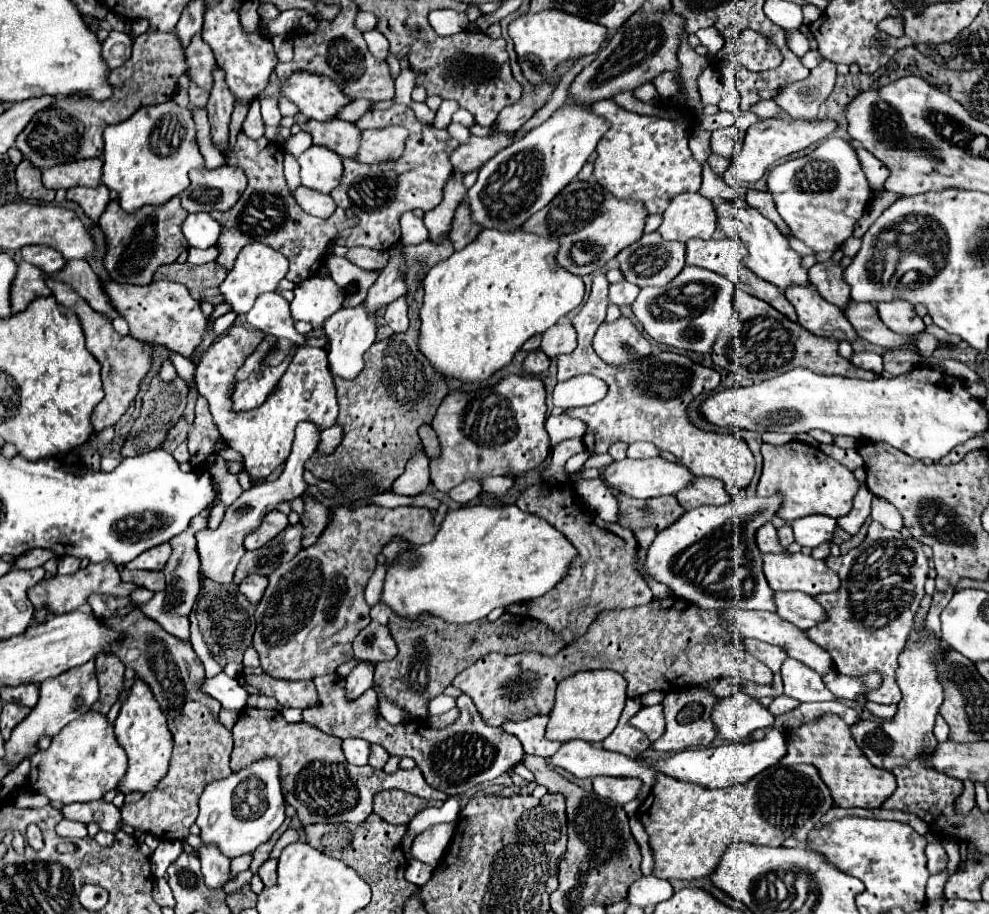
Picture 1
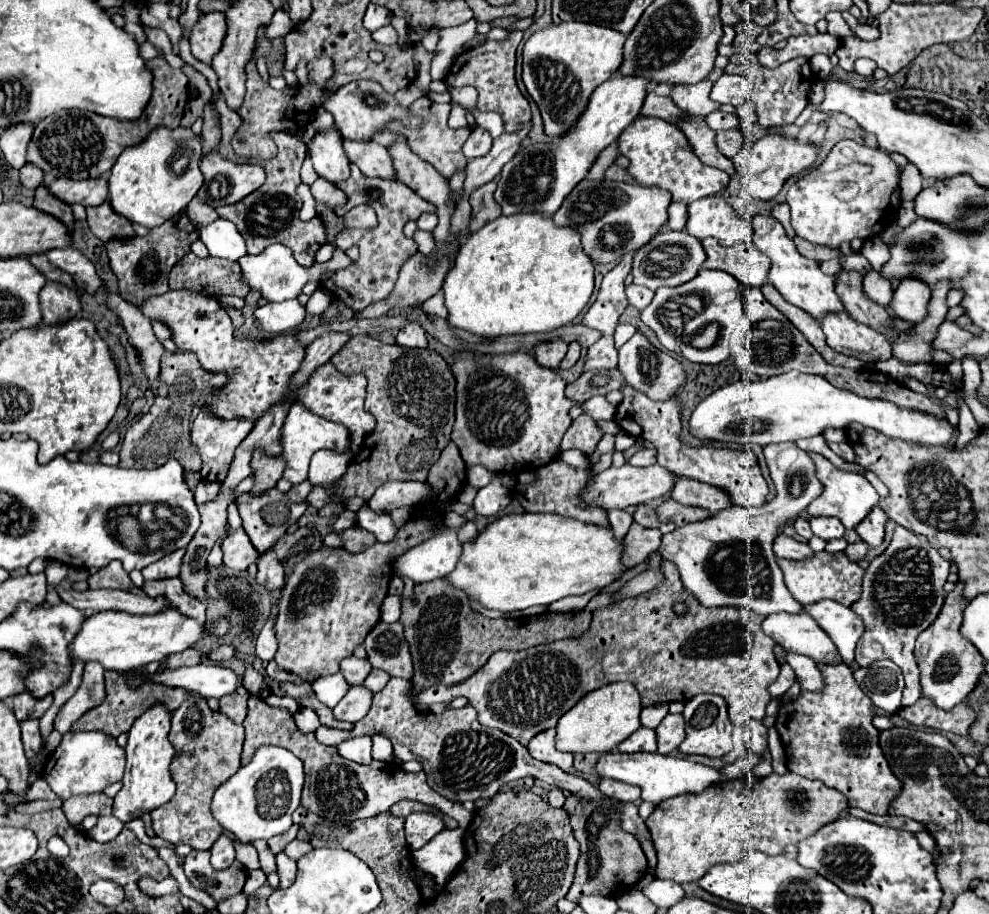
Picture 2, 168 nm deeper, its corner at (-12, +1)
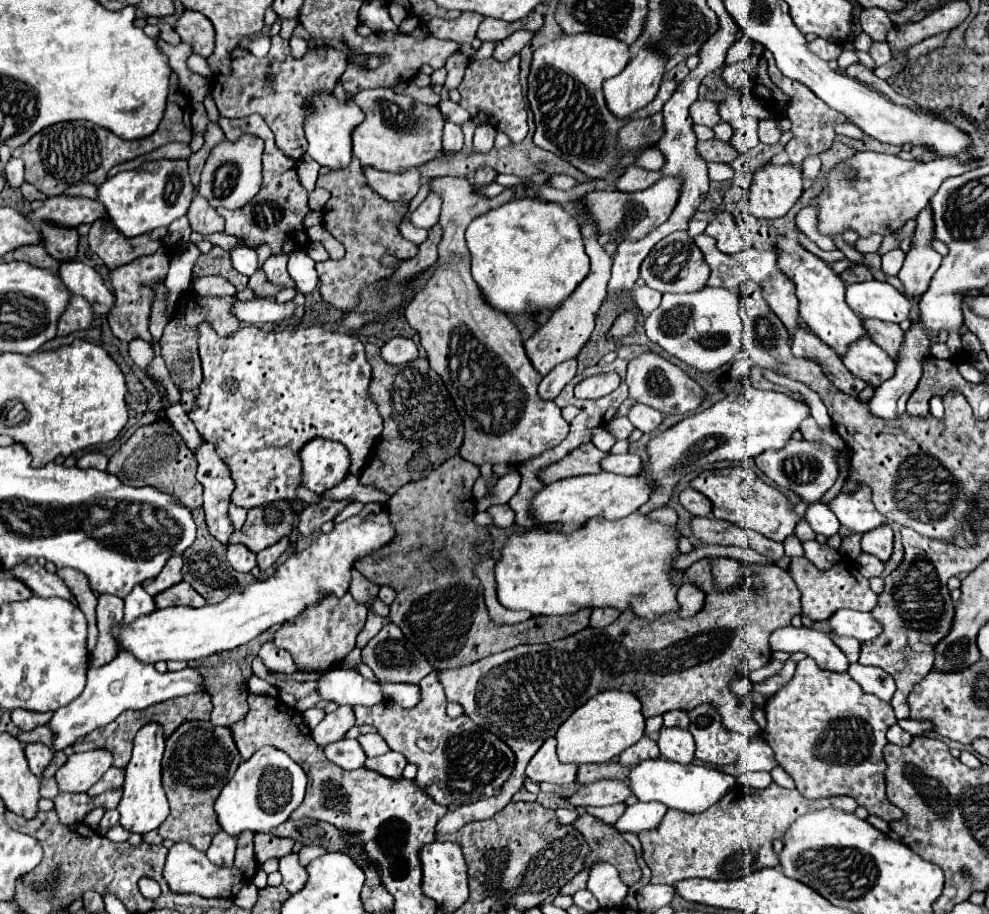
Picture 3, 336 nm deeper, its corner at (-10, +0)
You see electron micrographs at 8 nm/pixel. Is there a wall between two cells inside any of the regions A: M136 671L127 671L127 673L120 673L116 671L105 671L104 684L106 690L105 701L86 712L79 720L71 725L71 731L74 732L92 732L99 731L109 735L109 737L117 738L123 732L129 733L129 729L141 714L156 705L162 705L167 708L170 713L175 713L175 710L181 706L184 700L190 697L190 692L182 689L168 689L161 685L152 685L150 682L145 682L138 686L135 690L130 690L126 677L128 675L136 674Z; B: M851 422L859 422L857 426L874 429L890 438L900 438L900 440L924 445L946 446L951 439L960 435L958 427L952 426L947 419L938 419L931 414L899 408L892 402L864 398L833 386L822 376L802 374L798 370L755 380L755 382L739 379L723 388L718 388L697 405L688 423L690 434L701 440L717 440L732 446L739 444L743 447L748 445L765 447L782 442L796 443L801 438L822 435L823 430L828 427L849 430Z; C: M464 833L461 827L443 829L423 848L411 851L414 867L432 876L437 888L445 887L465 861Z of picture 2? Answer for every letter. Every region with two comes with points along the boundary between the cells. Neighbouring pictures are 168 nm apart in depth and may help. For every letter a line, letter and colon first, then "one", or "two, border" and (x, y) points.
A: one
B: one
C: one

